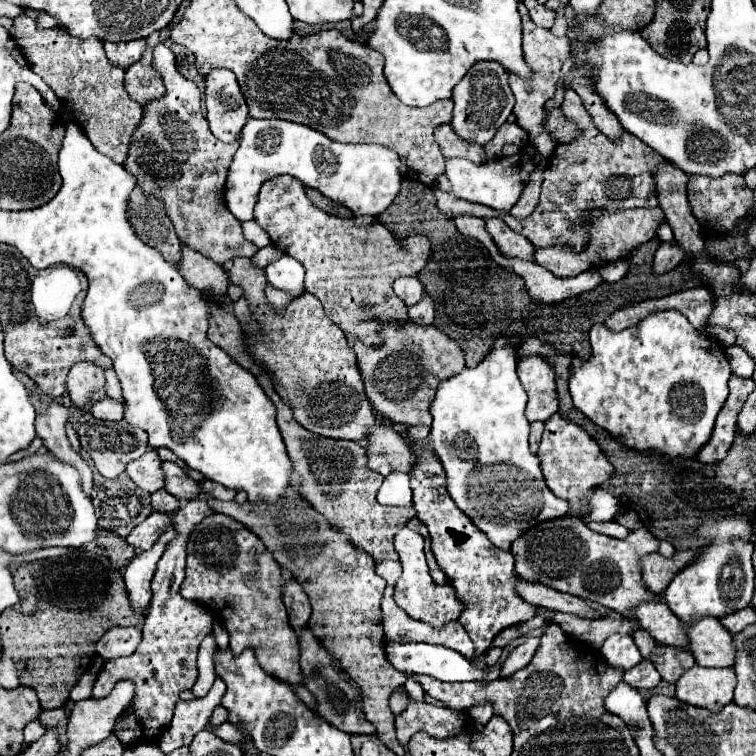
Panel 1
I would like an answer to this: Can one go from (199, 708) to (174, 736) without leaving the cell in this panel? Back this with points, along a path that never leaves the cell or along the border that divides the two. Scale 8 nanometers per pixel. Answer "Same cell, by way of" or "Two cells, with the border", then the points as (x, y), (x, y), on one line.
Same cell, by way of (193, 713)

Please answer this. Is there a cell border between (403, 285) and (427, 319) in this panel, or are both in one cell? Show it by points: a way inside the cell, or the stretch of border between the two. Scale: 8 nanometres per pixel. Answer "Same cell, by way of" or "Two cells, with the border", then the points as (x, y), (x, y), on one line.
Two cells, with the border (408, 308), (412, 307), (413, 305), (416, 305), (419, 301), (421, 301), (421, 299), (423, 299), (424, 294), (426, 294)

